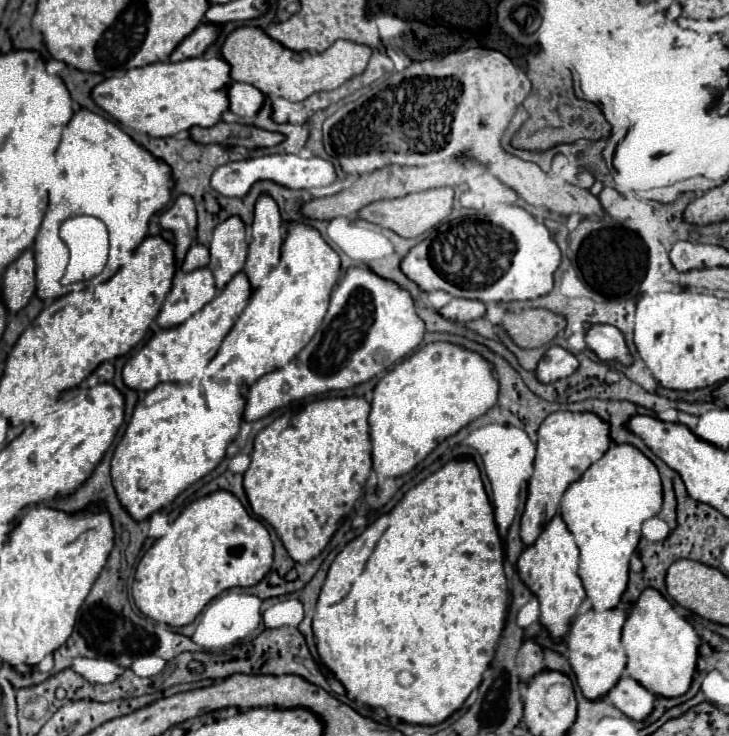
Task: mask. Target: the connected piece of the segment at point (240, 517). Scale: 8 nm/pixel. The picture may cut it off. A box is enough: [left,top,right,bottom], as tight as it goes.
[133,490,273,632]

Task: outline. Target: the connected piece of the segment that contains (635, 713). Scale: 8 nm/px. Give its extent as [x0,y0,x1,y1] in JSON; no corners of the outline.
[605,678,655,720]

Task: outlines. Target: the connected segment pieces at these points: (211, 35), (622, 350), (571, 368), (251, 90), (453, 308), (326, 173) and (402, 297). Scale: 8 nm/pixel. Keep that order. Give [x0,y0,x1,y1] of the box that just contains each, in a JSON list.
[[171,22,221,62],[585,324,631,364],[537,346,579,384],[229,82,265,120],[439,298,487,322],[211,154,344,198],[243,266,425,420]]

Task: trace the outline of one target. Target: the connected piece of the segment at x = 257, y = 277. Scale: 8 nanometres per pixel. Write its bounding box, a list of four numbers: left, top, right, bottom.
[245,194,283,288]

